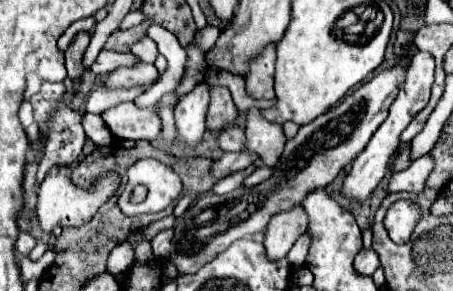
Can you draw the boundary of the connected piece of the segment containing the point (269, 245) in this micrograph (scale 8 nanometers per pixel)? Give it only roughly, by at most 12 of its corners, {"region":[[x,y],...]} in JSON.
{"region":[[302,206],[274,214],[266,254],[284,258],[308,228]]}

